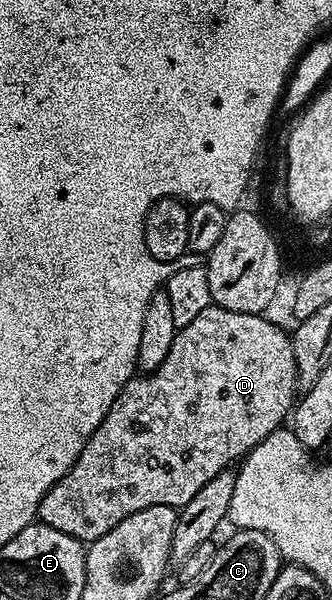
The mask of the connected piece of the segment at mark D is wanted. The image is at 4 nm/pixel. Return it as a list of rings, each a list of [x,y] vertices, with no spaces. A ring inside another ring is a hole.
[[[211,306],[204,309],[194,322],[179,329],[174,338],[174,346],[170,346],[170,354],[166,354],[166,362],[162,362],[158,370],[137,375],[128,381],[116,401],[110,406],[106,418],[102,418],[98,430],[94,430],[94,434],[86,442],[82,454],[78,454],[72,469],[42,498],[38,513],[39,523],[54,526],[54,530],[62,530],[62,534],[70,534],[75,540],[91,542],[102,538],[102,534],[114,530],[114,526],[118,526],[122,518],[130,518],[130,514],[138,514],[138,510],[146,510],[146,506],[170,506],[179,510],[183,504],[190,502],[190,498],[194,498],[194,494],[198,494],[198,490],[202,490],[202,486],[206,486],[206,482],[210,482],[210,478],[243,461],[248,452],[254,450],[254,446],[258,446],[258,442],[262,442],[269,434],[281,427],[289,419],[294,401],[298,396],[296,363],[291,335],[287,331],[284,333],[278,325],[271,324],[266,317],[267,315],[264,314],[235,312]]]

